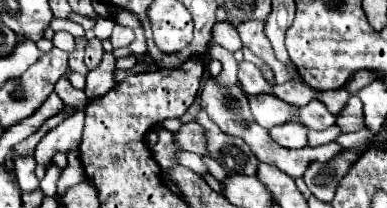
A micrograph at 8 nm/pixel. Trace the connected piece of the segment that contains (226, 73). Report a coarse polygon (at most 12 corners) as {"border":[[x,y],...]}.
{"border":[[211,43],[209,55],[223,63],[215,77],[217,87],[237,83],[237,61],[233,53]]}

